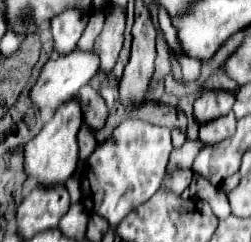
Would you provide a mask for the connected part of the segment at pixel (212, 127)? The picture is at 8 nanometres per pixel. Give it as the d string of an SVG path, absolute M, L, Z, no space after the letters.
M229 112L225 118L215 118L213 122L201 122L199 138L205 144L217 144L235 132L235 114Z

